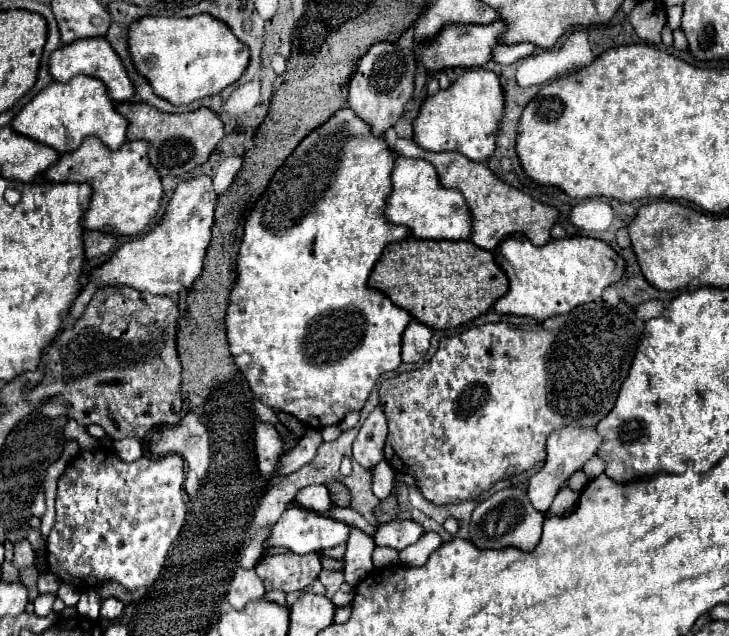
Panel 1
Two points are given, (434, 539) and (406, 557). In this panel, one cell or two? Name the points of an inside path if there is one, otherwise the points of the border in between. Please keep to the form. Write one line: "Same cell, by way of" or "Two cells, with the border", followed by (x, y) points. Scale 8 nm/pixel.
Same cell, by way of (420, 549)

